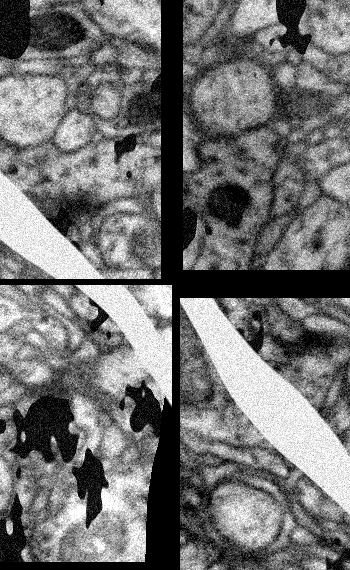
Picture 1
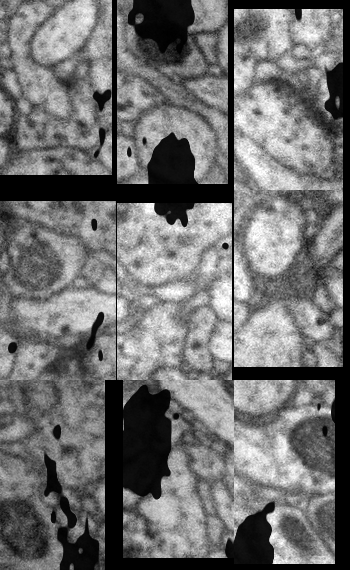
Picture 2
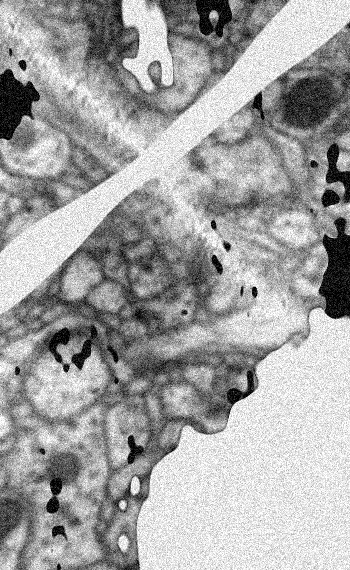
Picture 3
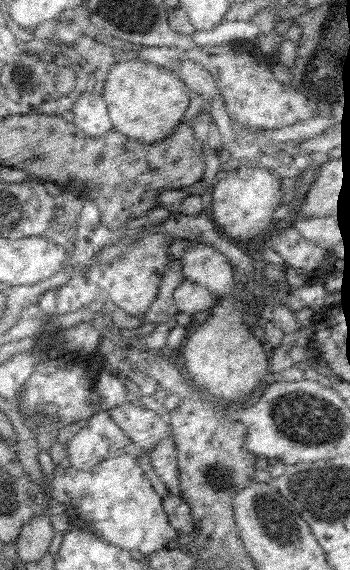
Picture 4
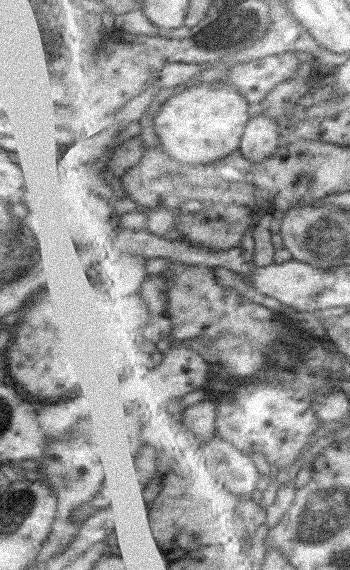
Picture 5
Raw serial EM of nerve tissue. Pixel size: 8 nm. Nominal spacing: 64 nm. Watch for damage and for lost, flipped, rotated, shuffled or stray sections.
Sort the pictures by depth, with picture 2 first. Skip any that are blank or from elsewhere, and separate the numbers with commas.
2, 5, 4, 1, 3

